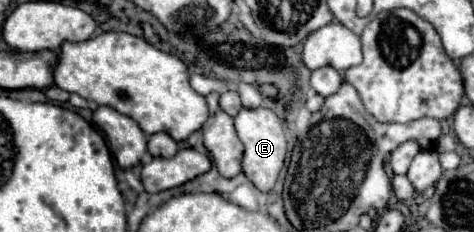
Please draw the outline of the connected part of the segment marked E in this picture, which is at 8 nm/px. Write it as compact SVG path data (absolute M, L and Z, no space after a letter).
M258 107L258 109L240 109L236 115L236 131L240 141L244 143L244 159L242 159L242 169L244 175L260 189L260 191L270 191L278 179L280 169L284 167L286 159L286 135L282 121L278 115L268 109L268 107Z

